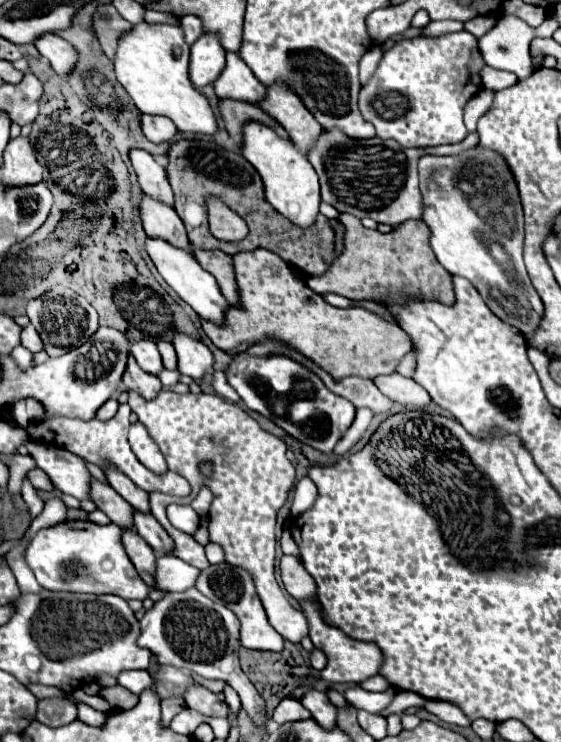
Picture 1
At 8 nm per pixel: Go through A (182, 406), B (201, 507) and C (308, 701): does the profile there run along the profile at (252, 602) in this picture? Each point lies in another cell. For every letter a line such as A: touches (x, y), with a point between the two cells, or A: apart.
A: touches (258, 596)
B: apart
C: apart

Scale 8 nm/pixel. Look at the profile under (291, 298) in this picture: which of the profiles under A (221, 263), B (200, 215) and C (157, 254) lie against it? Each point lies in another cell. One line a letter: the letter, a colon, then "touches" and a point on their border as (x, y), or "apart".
A: touches (235, 283)
B: touches (268, 250)
C: touches (217, 324)

